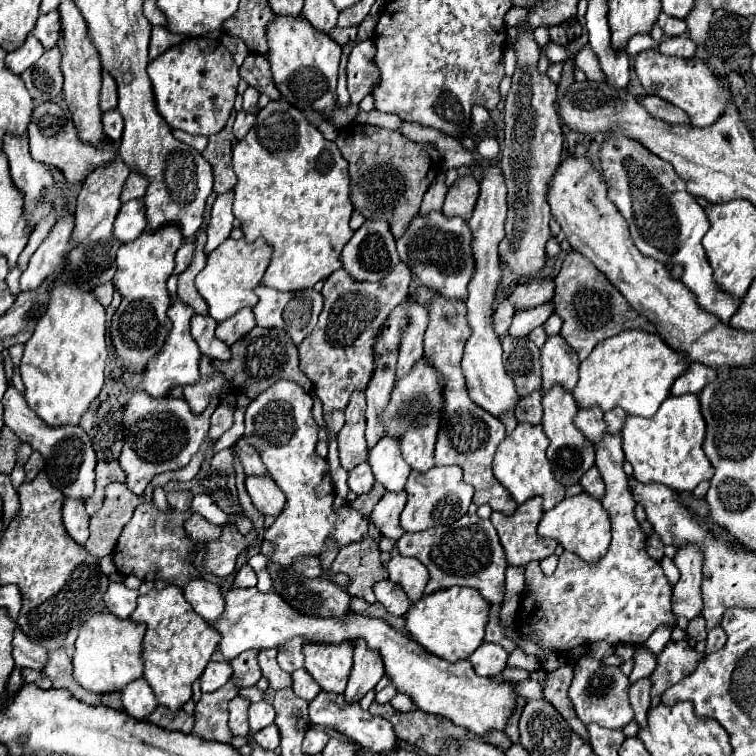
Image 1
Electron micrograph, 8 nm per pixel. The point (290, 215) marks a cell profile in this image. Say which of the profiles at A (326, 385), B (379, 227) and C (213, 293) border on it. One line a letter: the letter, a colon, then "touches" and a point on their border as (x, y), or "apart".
A: touches (334, 272)
B: touches (343, 247)
C: touches (271, 255)

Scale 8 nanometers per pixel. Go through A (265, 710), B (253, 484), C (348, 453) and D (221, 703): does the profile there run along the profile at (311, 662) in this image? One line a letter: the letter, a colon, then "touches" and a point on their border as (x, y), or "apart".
A: apart
B: apart
C: apart
D: apart

